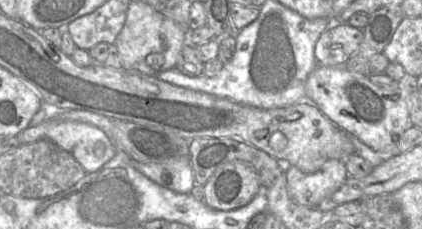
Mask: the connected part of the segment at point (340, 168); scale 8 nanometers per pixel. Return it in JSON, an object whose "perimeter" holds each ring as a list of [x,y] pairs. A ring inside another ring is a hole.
{"perimeter":[[[341,159],[328,160],[314,173],[304,173],[295,166],[284,165],[284,167],[290,198],[306,207],[318,207],[347,179],[346,166]]]}

